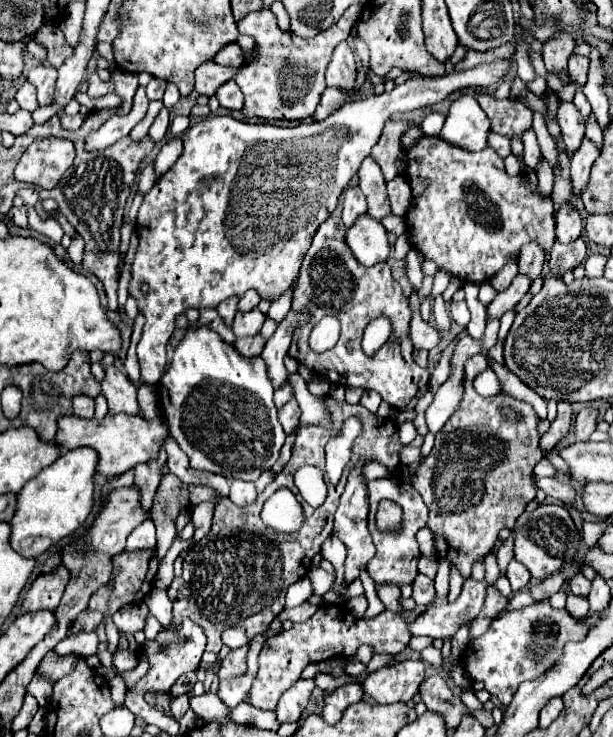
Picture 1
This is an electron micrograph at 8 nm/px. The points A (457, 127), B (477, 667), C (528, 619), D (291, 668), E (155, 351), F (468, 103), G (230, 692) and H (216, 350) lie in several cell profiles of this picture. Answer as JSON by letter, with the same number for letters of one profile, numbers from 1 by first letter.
{"A":1,"B":2,"C":2,"D":3,"E":4,"F":1,"G":5,"H":6}

